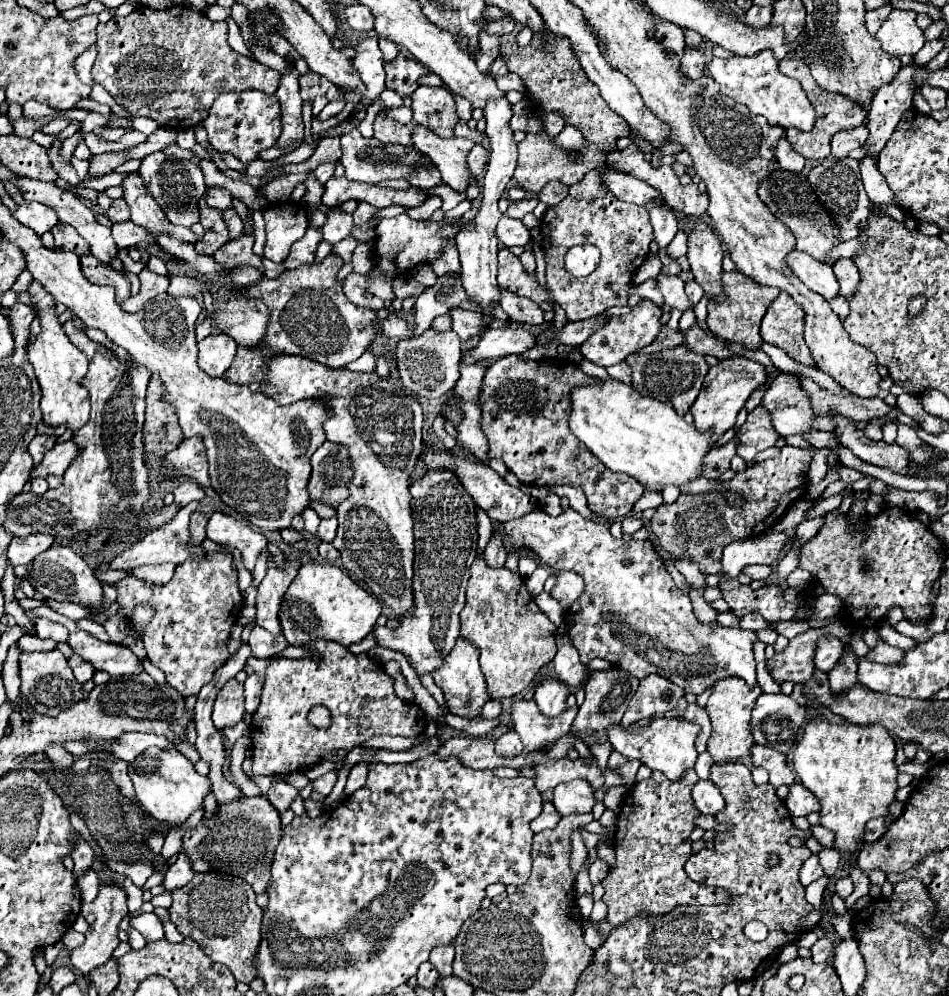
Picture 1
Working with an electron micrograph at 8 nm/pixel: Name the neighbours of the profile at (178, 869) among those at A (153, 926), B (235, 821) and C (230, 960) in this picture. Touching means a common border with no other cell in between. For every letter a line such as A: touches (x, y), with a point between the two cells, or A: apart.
A: apart
B: touches (189, 860)
C: touches (185, 885)

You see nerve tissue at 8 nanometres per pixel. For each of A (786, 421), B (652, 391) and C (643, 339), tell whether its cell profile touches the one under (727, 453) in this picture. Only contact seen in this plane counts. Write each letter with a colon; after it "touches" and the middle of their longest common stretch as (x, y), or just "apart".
A: apart
B: apart
C: apart

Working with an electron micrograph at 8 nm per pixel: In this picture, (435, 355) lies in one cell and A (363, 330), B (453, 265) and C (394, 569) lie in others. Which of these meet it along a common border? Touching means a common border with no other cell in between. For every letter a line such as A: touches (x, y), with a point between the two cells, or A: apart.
A: apart
B: apart
C: touches (410, 392)

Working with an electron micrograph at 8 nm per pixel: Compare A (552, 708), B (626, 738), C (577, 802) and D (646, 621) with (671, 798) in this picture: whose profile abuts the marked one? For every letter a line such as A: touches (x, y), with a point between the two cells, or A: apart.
A: apart
B: touches (672, 779)
C: apart
D: apart

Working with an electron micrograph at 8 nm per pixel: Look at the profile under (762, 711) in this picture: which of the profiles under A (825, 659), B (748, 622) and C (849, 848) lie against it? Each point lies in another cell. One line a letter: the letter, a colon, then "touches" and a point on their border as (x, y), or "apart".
A: apart
B: apart
C: touches (802, 730)

